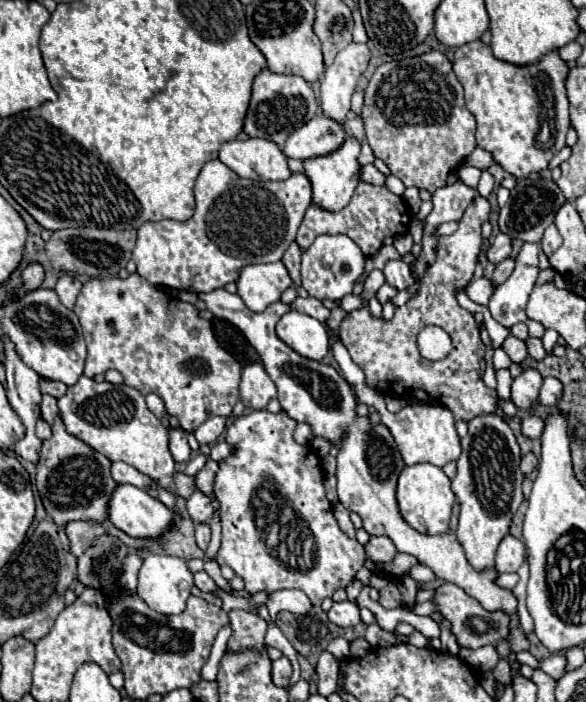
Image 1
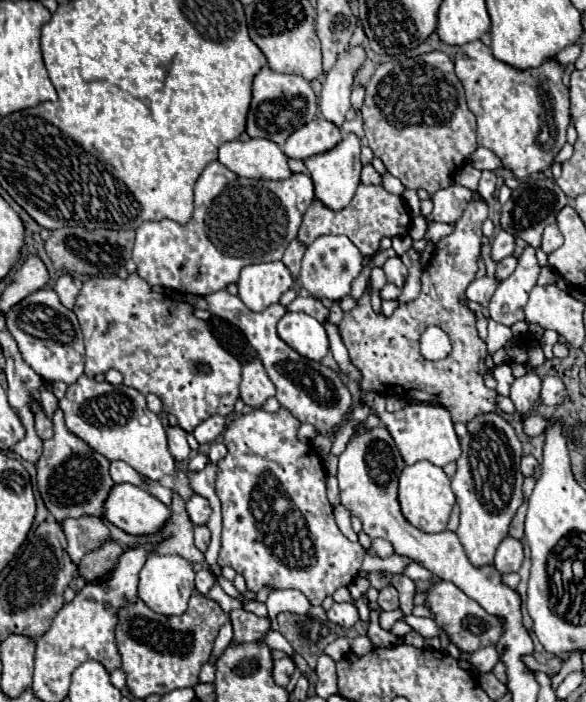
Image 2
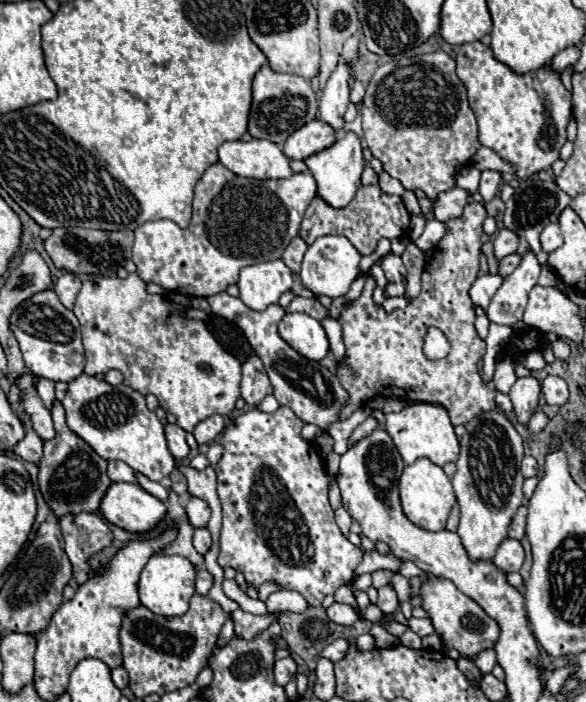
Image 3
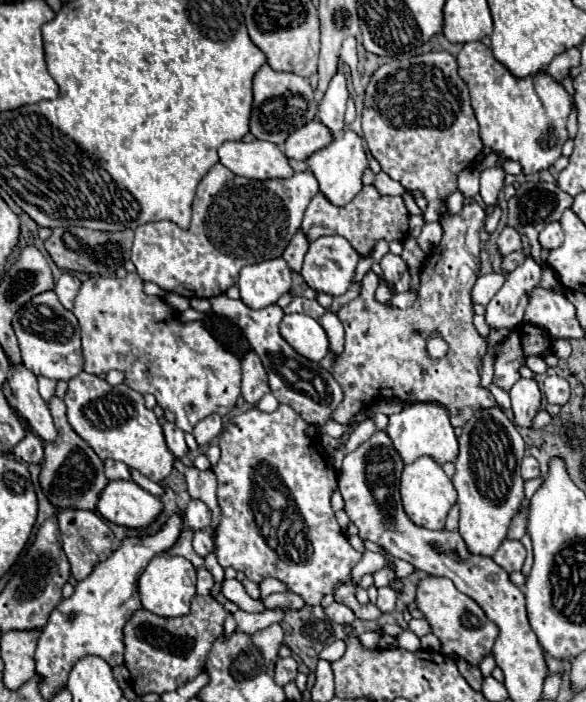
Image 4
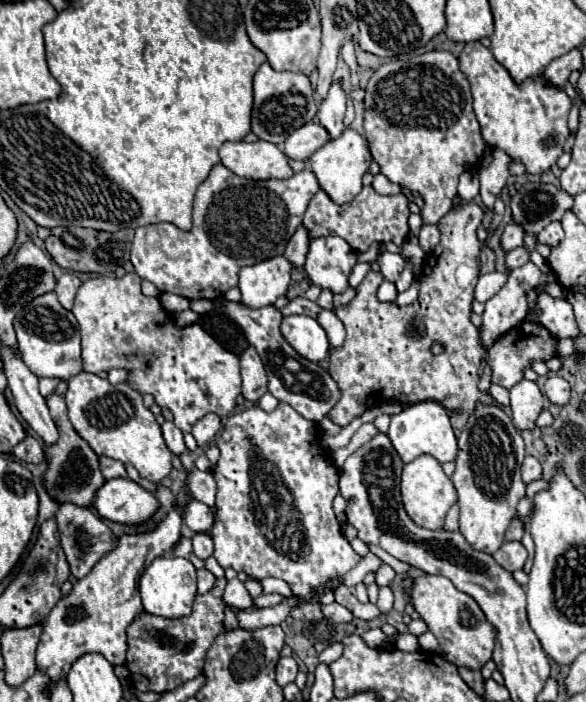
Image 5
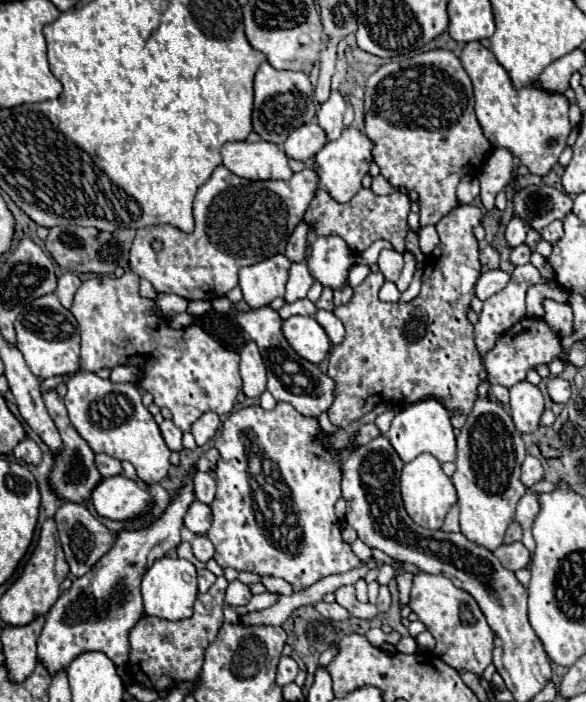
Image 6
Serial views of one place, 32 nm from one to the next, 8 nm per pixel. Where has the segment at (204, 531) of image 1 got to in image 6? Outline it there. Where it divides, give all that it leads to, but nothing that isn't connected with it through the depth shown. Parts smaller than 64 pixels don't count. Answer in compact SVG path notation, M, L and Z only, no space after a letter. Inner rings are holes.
M196 536L192 542L192 552L200 562L208 562L210 558L214 558L214 546L206 536Z

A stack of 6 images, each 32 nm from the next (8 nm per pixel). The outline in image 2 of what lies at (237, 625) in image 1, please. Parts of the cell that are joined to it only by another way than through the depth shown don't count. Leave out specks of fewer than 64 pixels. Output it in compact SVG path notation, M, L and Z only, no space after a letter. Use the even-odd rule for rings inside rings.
M232 610L230 620L234 626L232 642L254 642L262 640L270 628L270 618L260 618L246 610Z

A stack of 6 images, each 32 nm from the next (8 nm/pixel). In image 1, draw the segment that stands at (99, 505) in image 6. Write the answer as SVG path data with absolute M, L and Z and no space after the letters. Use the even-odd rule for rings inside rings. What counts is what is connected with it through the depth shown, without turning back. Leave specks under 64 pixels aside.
M118 484L108 502L108 520L128 536L154 538L172 526L174 512L146 490Z

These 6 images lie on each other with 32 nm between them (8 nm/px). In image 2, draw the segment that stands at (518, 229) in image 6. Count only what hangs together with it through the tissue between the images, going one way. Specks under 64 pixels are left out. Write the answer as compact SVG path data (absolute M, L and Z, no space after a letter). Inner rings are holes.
M500 230L500 232L496 234L494 242L492 242L492 258L494 258L496 262L500 262L502 258L510 256L510 254L514 252L514 248L516 248L516 238L514 238L510 232Z

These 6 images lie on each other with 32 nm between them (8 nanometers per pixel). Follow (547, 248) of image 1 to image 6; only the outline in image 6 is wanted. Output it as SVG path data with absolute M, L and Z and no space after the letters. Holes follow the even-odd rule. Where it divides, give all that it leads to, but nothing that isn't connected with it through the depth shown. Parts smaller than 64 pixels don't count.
M554 220L552 224L548 224L542 232L542 238L544 240L548 240L548 242L552 242L552 244L556 244L562 236L564 236L564 228L562 228L562 222L560 220Z

